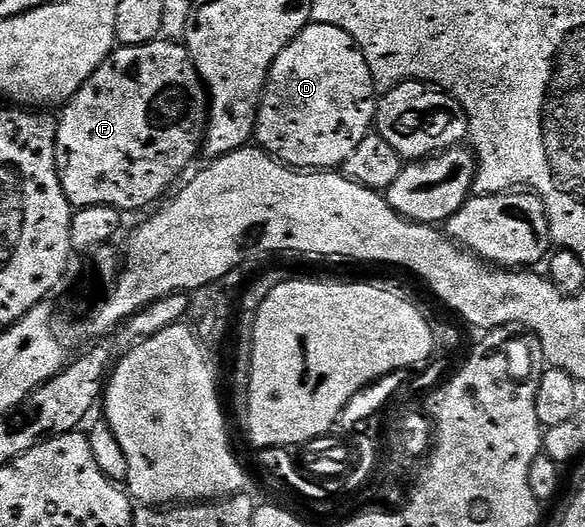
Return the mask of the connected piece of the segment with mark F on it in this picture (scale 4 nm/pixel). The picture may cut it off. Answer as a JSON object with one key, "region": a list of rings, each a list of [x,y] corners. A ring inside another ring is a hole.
{"region":[[[160,37],[153,43],[137,45],[136,47],[120,46],[112,50],[107,60],[85,81],[73,98],[62,108],[63,116],[58,116],[55,129],[55,160],[57,161],[57,173],[61,181],[61,189],[65,197],[70,201],[72,208],[92,207],[93,205],[109,205],[116,207],[118,211],[130,213],[147,207],[150,203],[158,204],[164,198],[163,194],[171,187],[171,182],[190,165],[195,159],[195,154],[200,154],[201,140],[205,134],[205,124],[209,118],[209,100],[207,89],[203,85],[203,78],[195,68],[195,62],[187,52],[182,42],[168,42]]]}

